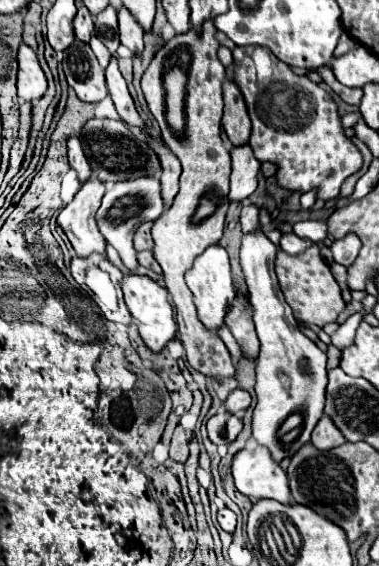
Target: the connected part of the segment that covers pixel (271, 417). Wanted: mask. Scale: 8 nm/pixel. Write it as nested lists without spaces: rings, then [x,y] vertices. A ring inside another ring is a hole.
[[[258,229],[258,233],[248,233],[242,237],[242,251],[240,251],[240,265],[246,277],[250,305],[254,309],[254,325],[260,339],[260,355],[256,363],[256,395],[258,403],[252,415],[252,435],[258,445],[268,447],[272,459],[280,463],[284,457],[292,457],[304,443],[310,441],[310,433],[324,411],[326,401],[326,353],[320,351],[300,329],[292,315],[292,309],[286,305],[284,295],[278,287],[278,279],[274,273],[274,257],[276,245]],[[280,373],[288,375],[290,387],[284,387],[280,381]],[[300,413],[302,415],[302,437],[298,437],[288,451],[282,449],[278,441],[278,429],[286,421],[288,415]]]

